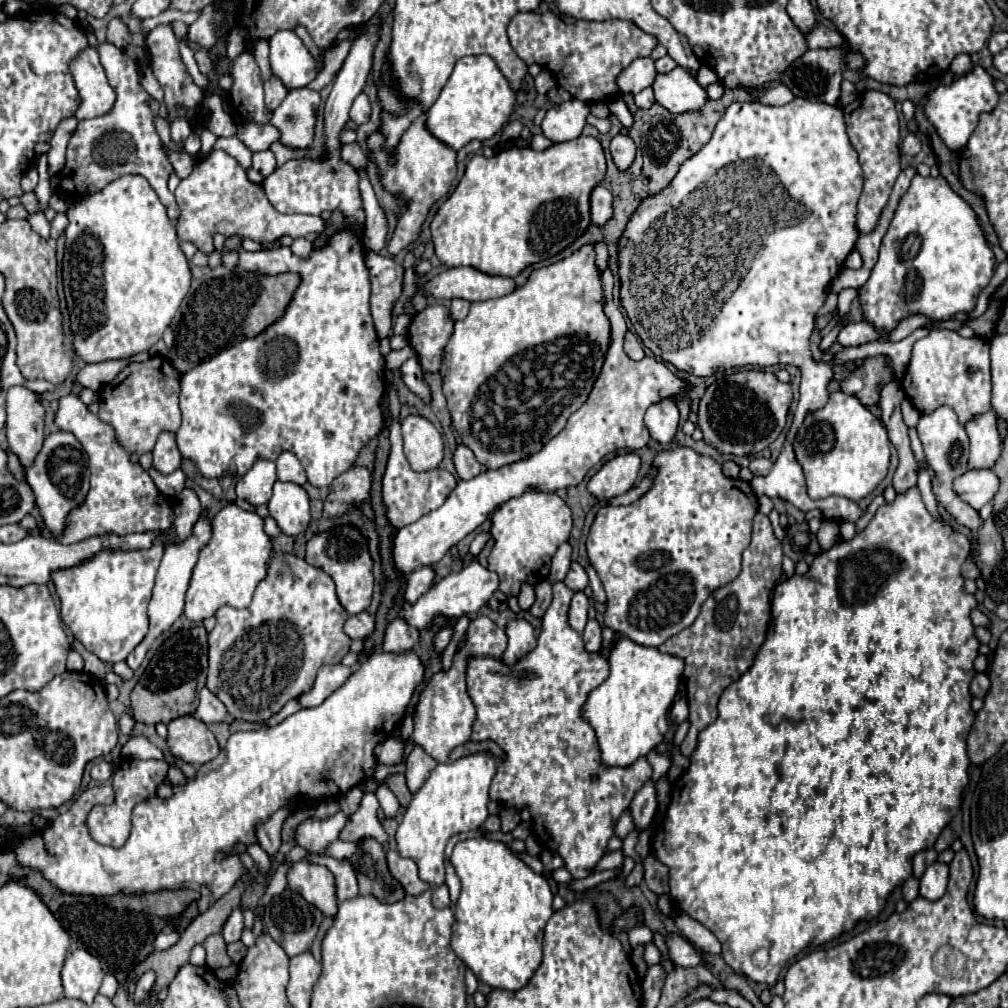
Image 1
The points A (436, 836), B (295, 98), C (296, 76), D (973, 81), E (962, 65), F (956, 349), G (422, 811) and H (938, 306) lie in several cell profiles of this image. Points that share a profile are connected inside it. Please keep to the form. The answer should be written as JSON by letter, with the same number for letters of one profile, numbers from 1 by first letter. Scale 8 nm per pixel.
{"A":1,"B":2,"C":3,"D":4,"E":5,"F":6,"G":1,"H":7}

